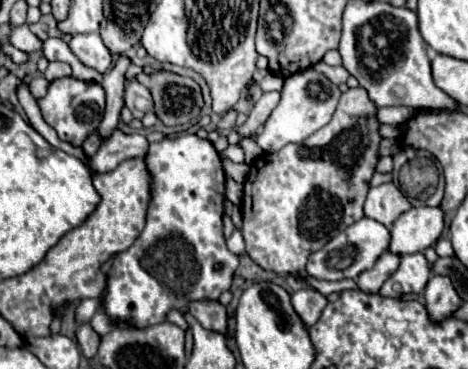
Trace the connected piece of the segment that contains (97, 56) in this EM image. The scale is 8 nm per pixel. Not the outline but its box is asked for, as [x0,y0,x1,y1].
[68,33,112,73]

